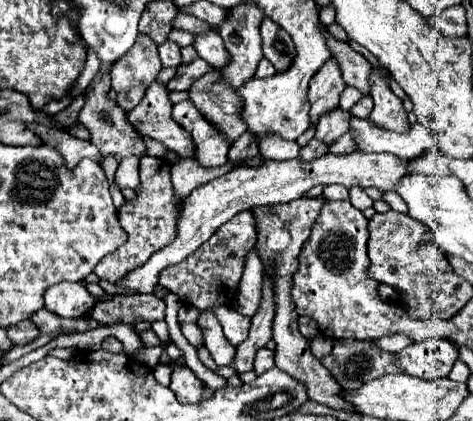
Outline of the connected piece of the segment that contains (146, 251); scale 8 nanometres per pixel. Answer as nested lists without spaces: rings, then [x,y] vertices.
[[[143,156],[139,166],[139,178],[141,184],[135,188],[135,198],[125,200],[125,204],[119,208],[119,222],[123,230],[129,234],[129,242],[125,242],[115,254],[103,258],[103,262],[99,262],[99,266],[95,268],[97,278],[107,280],[111,284],[121,282],[129,272],[143,266],[153,256],[153,252],[159,252],[177,238],[177,220],[179,220],[177,212],[182,202],[175,197],[175,192],[171,188],[169,164],[161,158]]]

